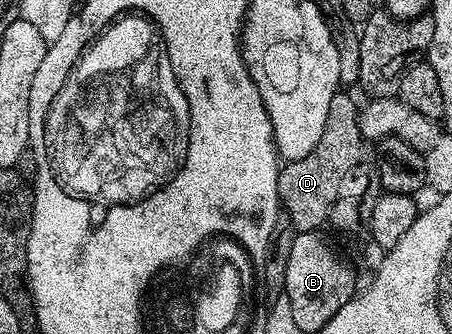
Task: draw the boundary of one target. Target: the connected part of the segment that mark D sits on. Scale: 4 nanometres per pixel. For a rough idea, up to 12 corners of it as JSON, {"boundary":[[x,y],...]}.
{"boundary":[[339,89],[319,145],[277,173],[298,233],[326,226],[363,159],[359,103]]}

